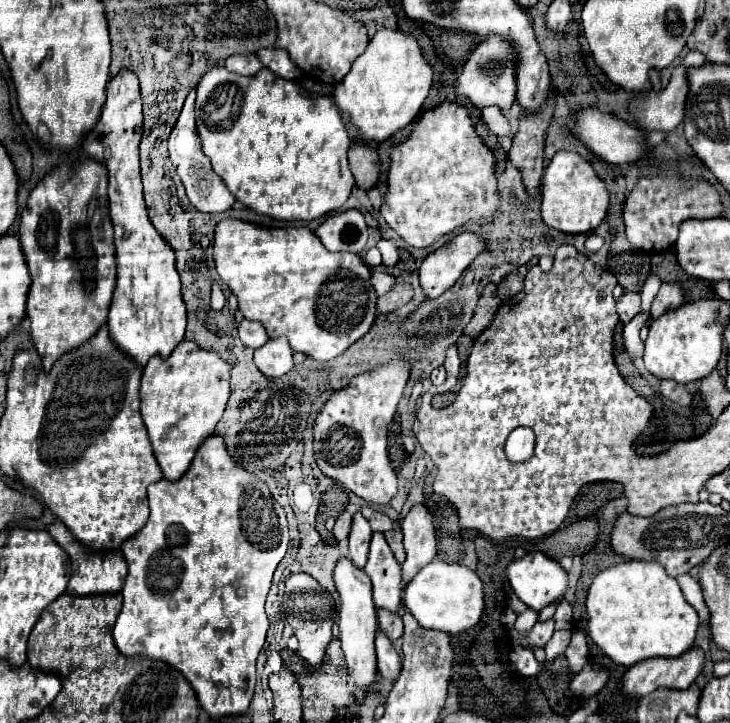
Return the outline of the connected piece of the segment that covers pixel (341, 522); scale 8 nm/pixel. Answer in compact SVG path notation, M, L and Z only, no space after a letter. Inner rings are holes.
M346 510L336 518L334 528L332 528L332 536L334 536L336 540L348 538L348 532L350 532L350 518L352 518L352 514L346 512Z

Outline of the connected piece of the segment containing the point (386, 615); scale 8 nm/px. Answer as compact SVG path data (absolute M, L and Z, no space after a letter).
M378 610L378 624L388 634L390 640L398 640L404 634L404 622L400 614L394 614L390 610Z

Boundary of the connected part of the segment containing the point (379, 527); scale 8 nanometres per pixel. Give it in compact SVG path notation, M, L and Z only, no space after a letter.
M362 506L360 512L370 522L374 532L388 532L388 530L392 530L392 520L386 514L382 514L382 512L378 512L378 510L370 508L370 506Z

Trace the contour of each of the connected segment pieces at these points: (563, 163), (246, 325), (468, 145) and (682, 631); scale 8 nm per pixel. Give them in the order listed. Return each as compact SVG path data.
M560 150L542 176L542 220L566 234L588 234L600 226L608 210L608 190L586 158Z
M250 320L240 322L238 336L240 336L242 344L246 348L252 348L252 350L258 350L260 346L264 346L268 342L268 334L266 334L264 326L258 322L250 322Z
M456 102L430 108L414 124L410 138L390 152L388 194L380 214L410 246L428 248L468 220L490 220L498 208L494 156L478 138L470 114Z
M620 562L596 574L588 588L586 612L592 642L608 658L626 668L654 656L680 656L696 640L696 610L684 600L678 582L654 562Z

